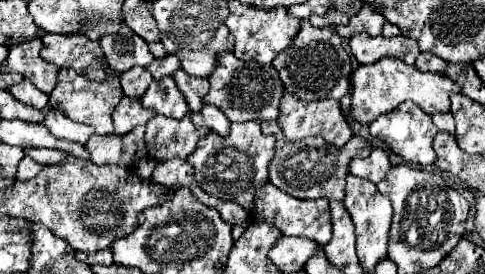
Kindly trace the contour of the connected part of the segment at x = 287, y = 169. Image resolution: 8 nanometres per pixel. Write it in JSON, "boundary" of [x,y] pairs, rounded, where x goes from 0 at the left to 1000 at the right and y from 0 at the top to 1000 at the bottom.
{"boundary":[[[540,442],[540,485],[569,500],[569,566],[557,595],[557,668],[569,675],[573,690],[590,697],[602,719],[619,726],[709,726],[709,675],[713,675],[713,639],[718,602],[730,573],[759,573],[767,551],[763,515],[746,500],[726,500],[705,544],[685,536],[668,500],[631,500],[619,515],[594,515],[586,507],[577,464],[569,464],[569,442]]]}

